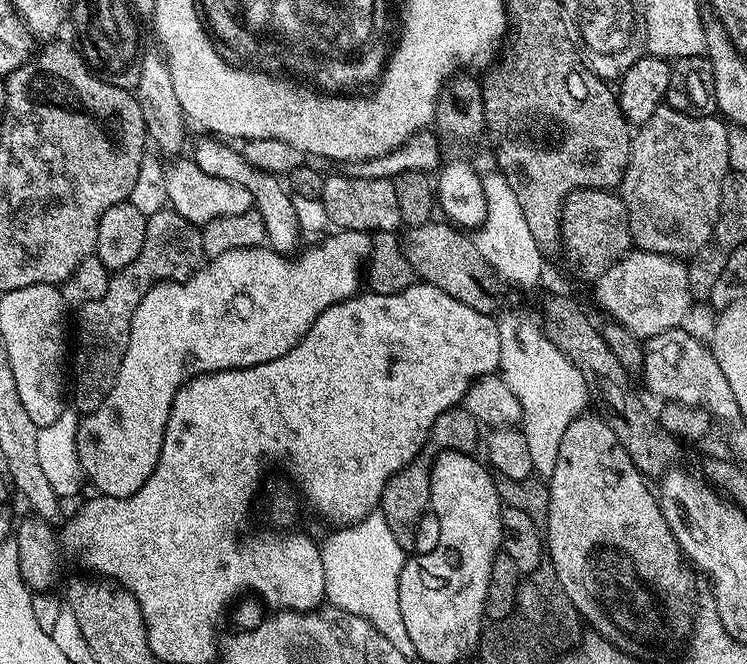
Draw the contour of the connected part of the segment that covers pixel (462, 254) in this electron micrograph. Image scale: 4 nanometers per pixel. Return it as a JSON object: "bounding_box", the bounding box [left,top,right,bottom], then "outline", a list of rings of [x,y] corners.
{"bounding_box":[401,220,498,315],"outline":[[[431,220],[422,226],[408,228],[406,234],[403,233],[401,244],[407,261],[423,283],[434,285],[436,289],[450,294],[478,313],[493,315],[498,306],[493,293],[496,284],[498,285],[495,273],[467,233],[450,222],[441,221]]]}

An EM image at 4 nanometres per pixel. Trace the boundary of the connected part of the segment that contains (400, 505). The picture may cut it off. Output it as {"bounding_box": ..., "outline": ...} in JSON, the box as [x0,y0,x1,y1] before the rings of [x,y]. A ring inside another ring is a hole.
{"bounding_box":[379,406,482,550],"outline":[[[457,406],[438,414],[434,426],[430,430],[424,448],[402,470],[398,470],[386,482],[382,490],[379,511],[384,513],[386,522],[390,522],[390,530],[394,530],[394,538],[398,538],[398,546],[406,550],[411,549],[411,544],[416,540],[416,527],[424,516],[424,511],[429,511],[432,502],[432,462],[442,452],[471,453],[472,447],[482,440],[481,425],[476,423],[474,417],[463,406]],[[481,432],[481,436],[480,436]]]}

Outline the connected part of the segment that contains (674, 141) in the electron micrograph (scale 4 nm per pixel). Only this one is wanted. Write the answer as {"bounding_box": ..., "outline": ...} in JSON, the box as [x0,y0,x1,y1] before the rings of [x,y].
{"bounding_box":[618,106,730,258],"outline":[[[667,106],[654,110],[647,122],[639,125],[632,138],[632,153],[624,171],[624,181],[618,189],[630,218],[632,243],[639,251],[691,258],[712,239],[722,202],[722,178],[726,178],[730,170],[729,135],[729,125],[719,115],[698,116]]]}

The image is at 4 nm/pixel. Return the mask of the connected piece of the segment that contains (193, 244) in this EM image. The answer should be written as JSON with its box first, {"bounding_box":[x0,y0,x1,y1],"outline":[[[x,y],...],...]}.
{"bounding_box":[70,207,206,414],"outline":[[[171,207],[162,209],[158,214],[148,217],[146,222],[146,242],[142,242],[142,254],[130,262],[121,272],[111,273],[108,277],[108,289],[102,298],[94,302],[86,302],[76,313],[76,361],[71,361],[70,372],[76,375],[76,385],[71,385],[70,396],[76,399],[75,411],[80,414],[96,412],[98,406],[110,394],[114,382],[118,378],[118,370],[122,366],[122,358],[126,358],[126,346],[130,342],[130,322],[134,310],[138,310],[138,302],[142,302],[145,292],[156,284],[162,284],[166,280],[187,280],[197,268],[205,263],[206,257],[201,229],[191,224],[182,214],[173,212]]]}

